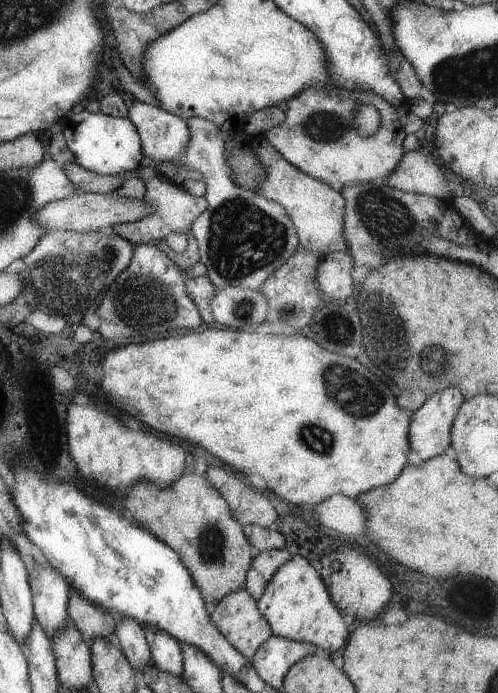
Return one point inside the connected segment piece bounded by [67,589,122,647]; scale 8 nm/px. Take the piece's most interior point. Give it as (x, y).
(90, 620)

